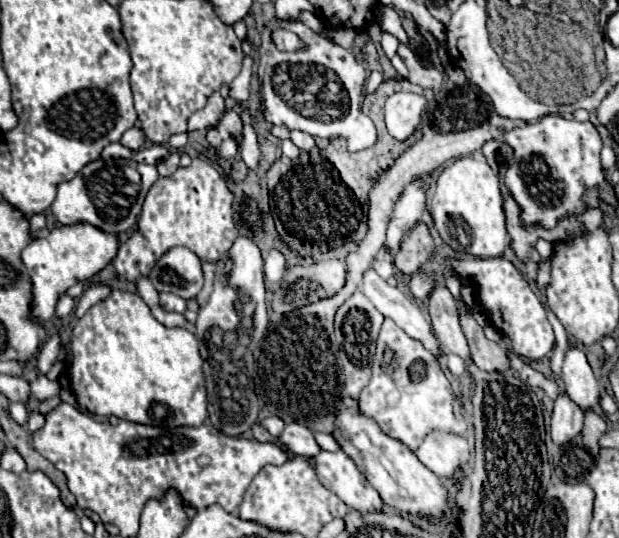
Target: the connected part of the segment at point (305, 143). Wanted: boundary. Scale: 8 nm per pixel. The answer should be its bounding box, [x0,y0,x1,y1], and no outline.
[291,132,315,150]

